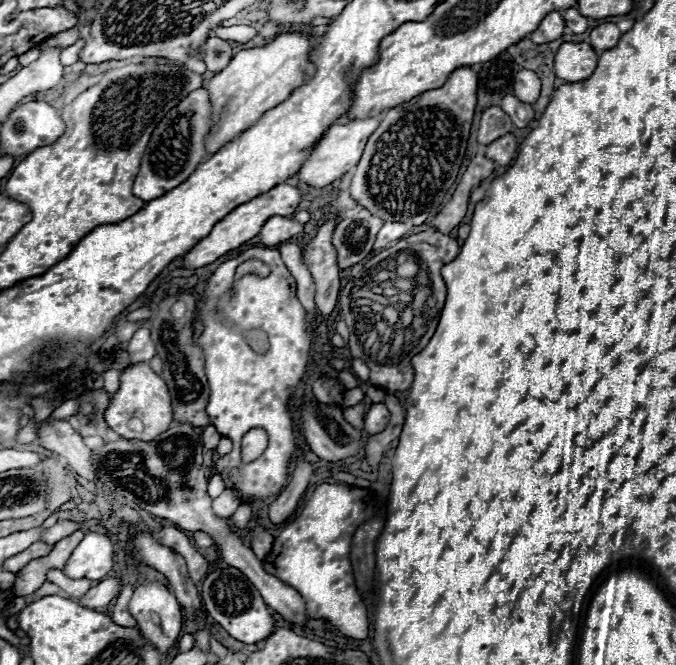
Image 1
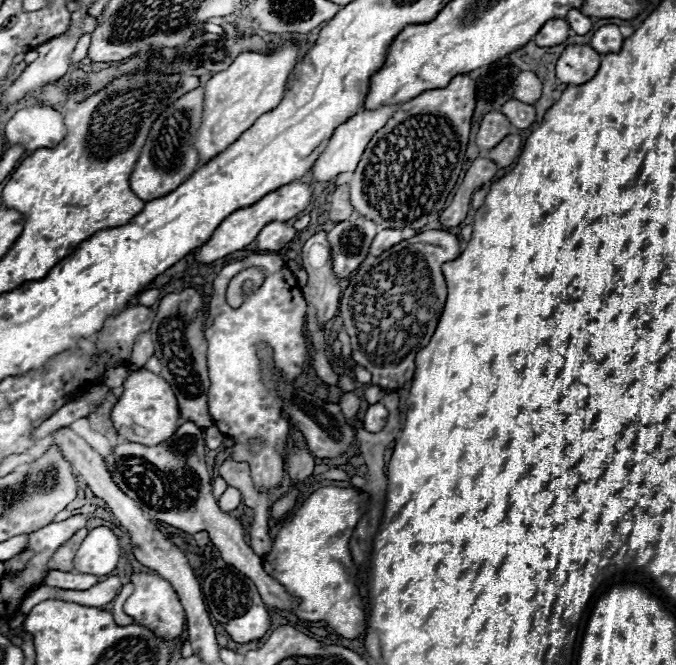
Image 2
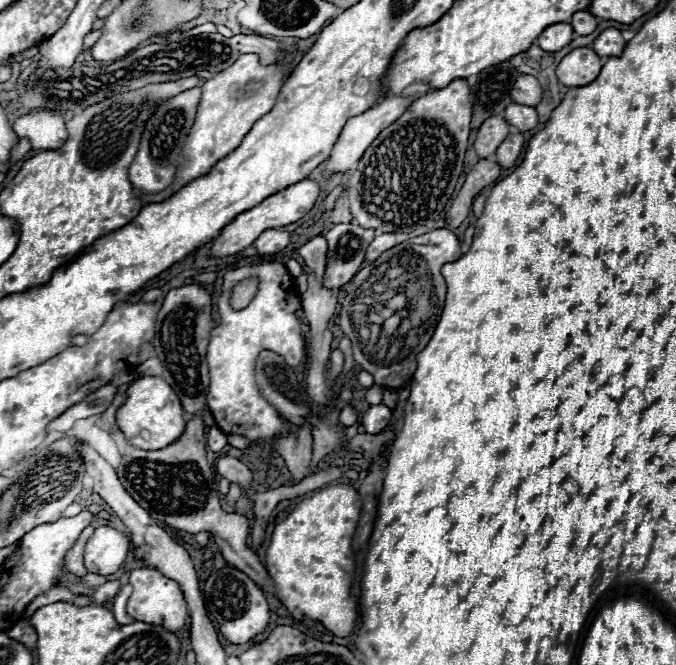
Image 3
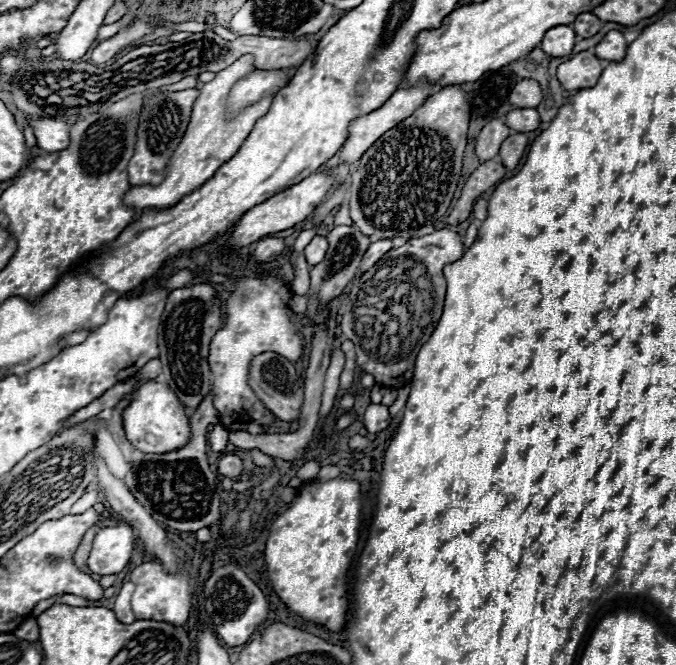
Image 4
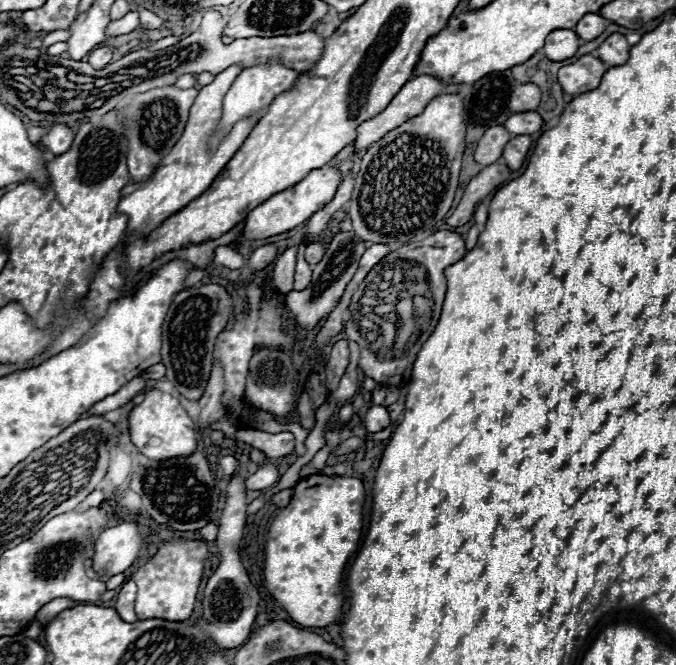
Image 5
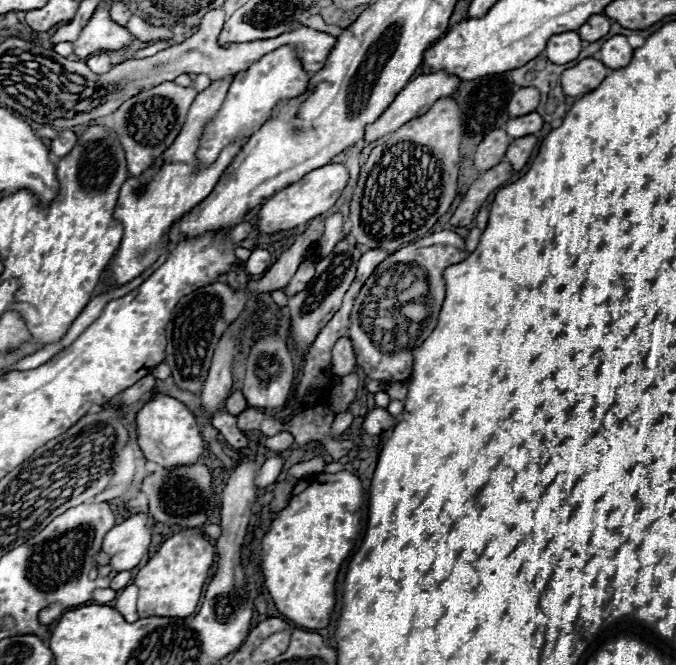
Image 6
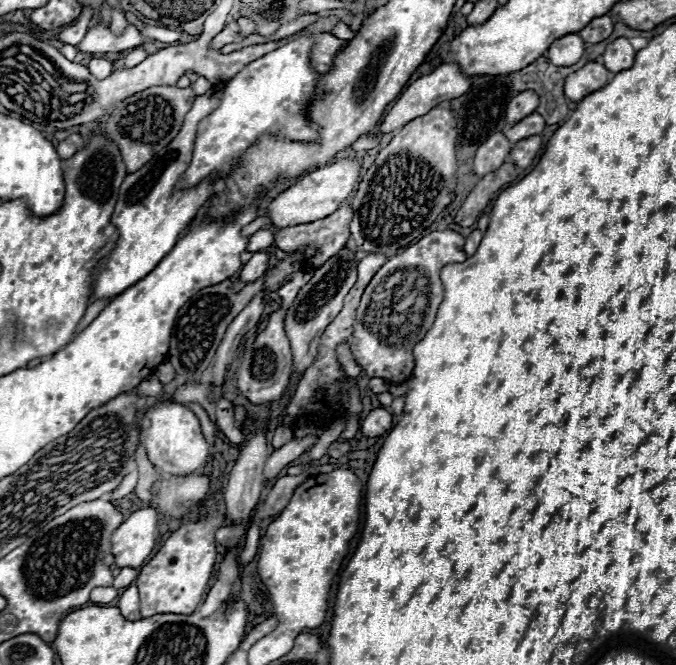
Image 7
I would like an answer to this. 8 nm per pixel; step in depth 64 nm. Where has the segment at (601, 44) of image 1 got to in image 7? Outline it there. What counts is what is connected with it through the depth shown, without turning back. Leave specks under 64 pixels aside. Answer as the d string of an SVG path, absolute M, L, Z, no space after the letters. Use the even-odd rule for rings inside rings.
M618 38L606 46L606 50L602 54L602 62L610 72L616 74L634 64L634 54L636 54L636 50L630 46L628 38Z

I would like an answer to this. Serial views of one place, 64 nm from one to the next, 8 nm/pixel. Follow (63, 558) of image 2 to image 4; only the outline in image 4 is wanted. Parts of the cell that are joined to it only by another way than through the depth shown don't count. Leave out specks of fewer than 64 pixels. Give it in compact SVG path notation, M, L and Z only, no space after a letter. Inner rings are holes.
M98 526L88 528L88 532L84 534L84 538L82 538L82 542L80 542L78 550L74 552L74 564L76 564L76 566L78 566L78 570L80 570L80 572L84 572L84 574L88 574L88 572L90 572L90 570L88 570L88 566L86 566L86 558L88 558L88 552L90 552L90 546L92 546L92 540L94 540L96 532L98 532Z

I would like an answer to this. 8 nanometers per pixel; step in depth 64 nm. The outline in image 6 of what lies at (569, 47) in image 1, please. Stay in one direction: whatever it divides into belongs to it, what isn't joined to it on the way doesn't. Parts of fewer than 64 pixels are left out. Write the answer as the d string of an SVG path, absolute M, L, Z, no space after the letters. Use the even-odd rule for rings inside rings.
M584 58L574 68L562 72L562 88L566 96L584 96L596 90L608 76L608 68L596 58Z

